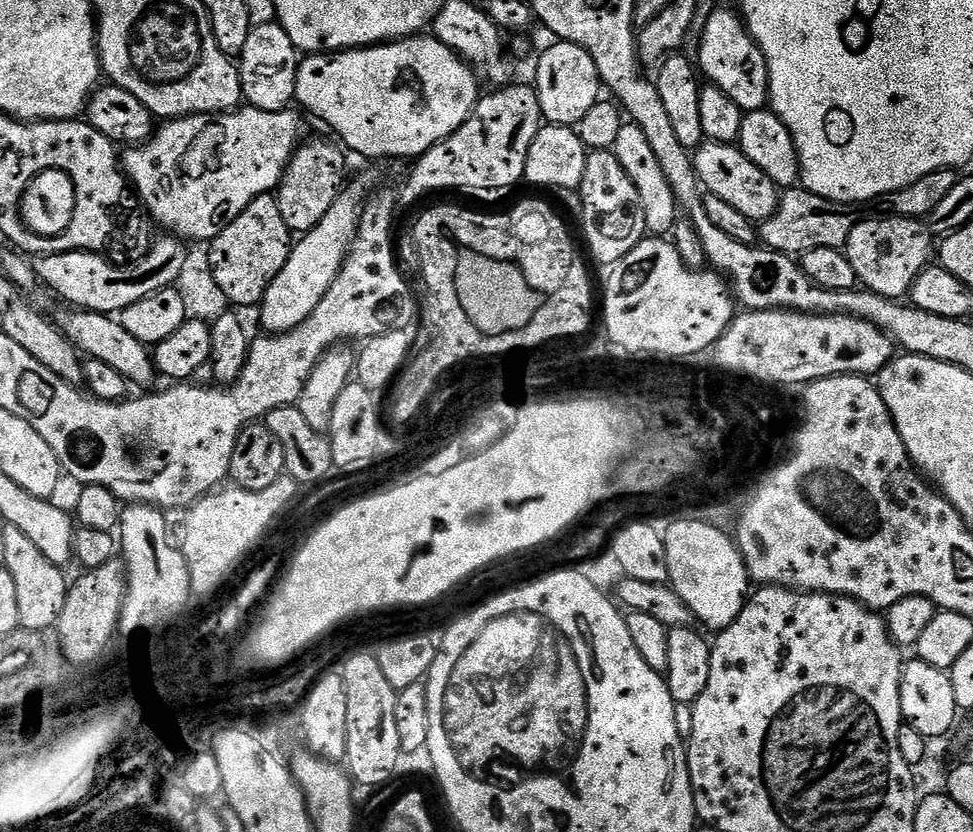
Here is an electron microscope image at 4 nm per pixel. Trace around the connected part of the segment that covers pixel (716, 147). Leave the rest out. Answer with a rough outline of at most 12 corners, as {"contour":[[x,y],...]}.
{"contour":[[705,142],[694,163],[703,191],[753,222],[781,189],[736,144]]}

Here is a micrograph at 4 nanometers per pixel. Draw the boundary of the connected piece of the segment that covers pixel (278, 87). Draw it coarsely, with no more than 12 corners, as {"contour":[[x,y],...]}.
{"contour":[[278,22],[255,25],[238,62],[243,99],[295,101],[300,53]]}

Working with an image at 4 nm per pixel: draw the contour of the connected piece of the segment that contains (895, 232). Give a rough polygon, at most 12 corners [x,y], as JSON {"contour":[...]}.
{"contour":[[861,219],[842,251],[867,291],[900,300],[934,260],[924,220]]}

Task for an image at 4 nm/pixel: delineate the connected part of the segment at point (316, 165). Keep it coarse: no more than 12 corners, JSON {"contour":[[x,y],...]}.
{"contour":[[339,143],[297,147],[275,193],[293,234],[314,230],[349,179]]}

